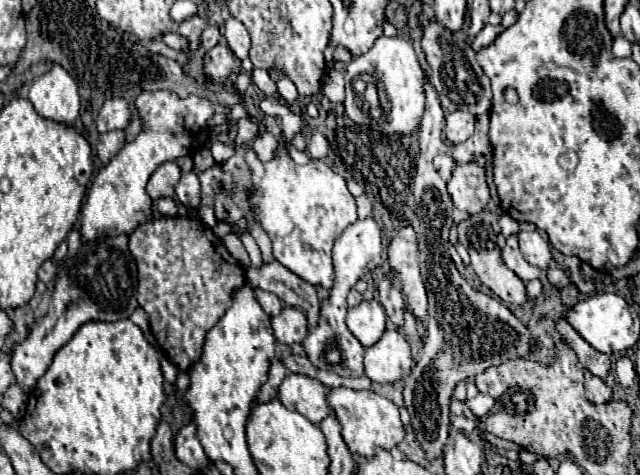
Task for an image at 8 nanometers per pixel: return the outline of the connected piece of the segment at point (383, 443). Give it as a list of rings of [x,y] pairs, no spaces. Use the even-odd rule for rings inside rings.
[[[339,387],[339,389],[331,389],[327,399],[343,427],[341,433],[351,453],[357,453],[361,457],[373,457],[377,449],[389,451],[403,441],[405,429],[399,419],[399,409],[387,397],[381,397],[373,391],[353,391]]]

